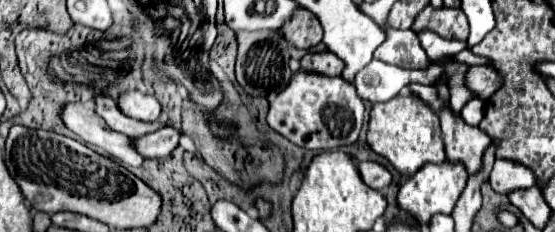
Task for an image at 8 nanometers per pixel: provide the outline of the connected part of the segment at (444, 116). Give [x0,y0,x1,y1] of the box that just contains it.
[440,108,490,176]

